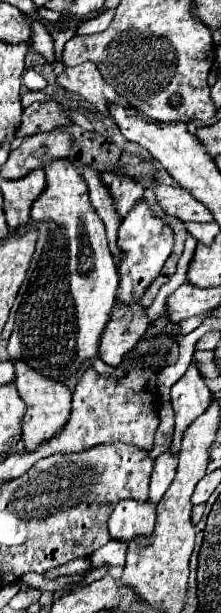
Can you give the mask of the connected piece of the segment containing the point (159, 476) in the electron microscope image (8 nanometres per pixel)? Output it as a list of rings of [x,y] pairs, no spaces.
[[[166,449],[164,453],[160,453],[154,459],[154,471],[152,471],[152,483],[150,483],[150,501],[158,503],[162,499],[164,491],[168,489],[168,483],[174,479],[176,459],[178,459],[178,455],[174,455],[170,449]]]

